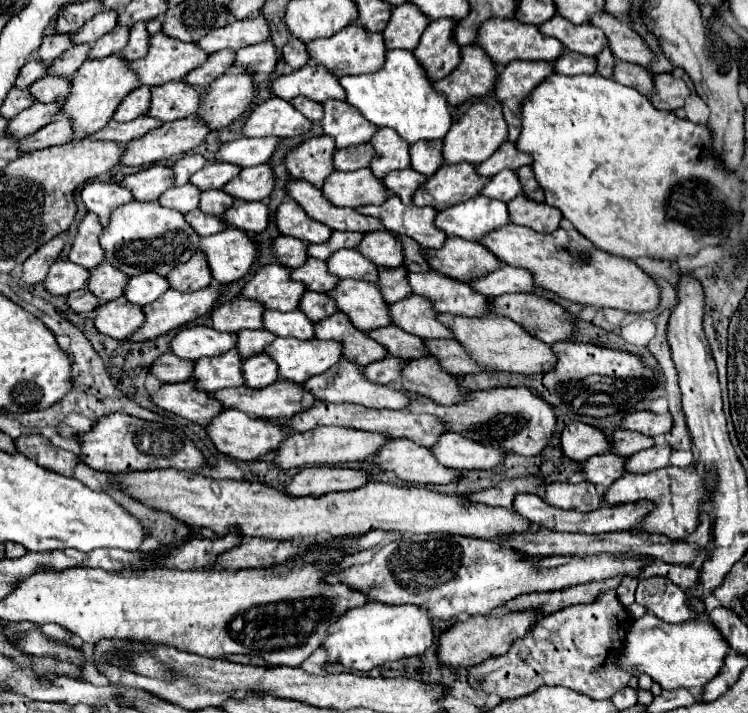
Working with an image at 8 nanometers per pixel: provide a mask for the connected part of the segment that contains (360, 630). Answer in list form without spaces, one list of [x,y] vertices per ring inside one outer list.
[[[368,602],[360,608],[348,610],[332,628],[330,636],[324,640],[324,648],[328,650],[328,662],[344,660],[346,668],[368,672],[384,662],[392,662],[398,658],[420,656],[434,644],[434,622],[428,616],[426,608],[400,604],[388,606],[380,602]]]

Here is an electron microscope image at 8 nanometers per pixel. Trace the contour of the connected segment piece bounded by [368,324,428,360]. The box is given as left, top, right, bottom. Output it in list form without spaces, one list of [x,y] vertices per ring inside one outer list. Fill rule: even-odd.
[[[394,324],[376,328],[368,332],[378,344],[386,346],[392,356],[414,360],[414,358],[424,358],[428,356],[428,348],[424,348],[424,340],[418,336],[412,336],[410,332],[402,332],[400,328],[394,328]]]

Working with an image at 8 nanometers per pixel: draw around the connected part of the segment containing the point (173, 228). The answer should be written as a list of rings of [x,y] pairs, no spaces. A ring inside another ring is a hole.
[[[132,200],[112,212],[110,224],[100,236],[100,244],[106,250],[106,262],[120,268],[128,276],[152,270],[166,276],[172,268],[190,260],[192,254],[200,250],[200,236],[192,232],[192,226],[184,220],[182,212],[164,208],[158,202]]]

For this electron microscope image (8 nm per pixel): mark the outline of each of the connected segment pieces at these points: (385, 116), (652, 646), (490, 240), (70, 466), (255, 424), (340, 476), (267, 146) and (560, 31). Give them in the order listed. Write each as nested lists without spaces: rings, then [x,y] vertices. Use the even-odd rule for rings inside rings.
[[[388,50],[386,64],[374,74],[342,76],[340,84],[346,90],[346,100],[358,108],[368,122],[380,128],[394,128],[408,144],[418,140],[436,140],[444,138],[452,126],[450,104],[444,94],[434,88],[434,82],[424,76],[424,68],[416,64],[412,52]]]
[[[650,612],[638,618],[626,634],[626,648],[622,652],[620,666],[636,668],[636,676],[648,674],[654,682],[658,682],[664,690],[672,688],[704,688],[724,666],[724,658],[728,654],[728,644],[724,644],[724,636],[708,624],[708,620],[688,620],[688,624],[664,624],[664,620],[656,620]]]
[[[508,224],[500,230],[490,232],[480,240],[492,254],[504,264],[526,268],[534,274],[538,286],[556,292],[560,298],[596,306],[596,308],[618,308],[624,312],[652,312],[660,304],[660,286],[632,260],[612,256],[596,250],[590,240],[580,236],[576,230],[558,228],[552,234],[532,232],[530,228]]]
[[[42,434],[20,436],[16,440],[16,448],[18,448],[18,452],[22,452],[26,458],[34,460],[42,468],[60,472],[64,476],[74,476],[74,468],[78,464],[78,456],[74,452],[68,452],[68,450],[62,450],[62,448],[54,446]]]
[[[234,408],[220,412],[206,426],[206,432],[220,452],[224,452],[236,460],[258,460],[258,458],[266,456],[268,452],[274,452],[278,448],[278,444],[282,444],[290,436],[288,428],[284,428],[278,420],[260,420],[260,418],[248,416],[246,412],[236,412]]]
[[[308,466],[302,468],[288,484],[290,496],[324,496],[328,492],[344,492],[360,488],[368,482],[366,470],[336,468],[336,466]]]
[[[240,138],[224,144],[218,150],[218,160],[232,162],[238,166],[258,166],[272,158],[282,138]]]
[[[554,16],[546,24],[542,24],[540,32],[560,40],[568,50],[580,52],[584,56],[596,56],[596,52],[602,52],[608,46],[608,38],[604,36],[604,32],[600,32],[600,28],[592,24],[576,26],[562,16]]]

